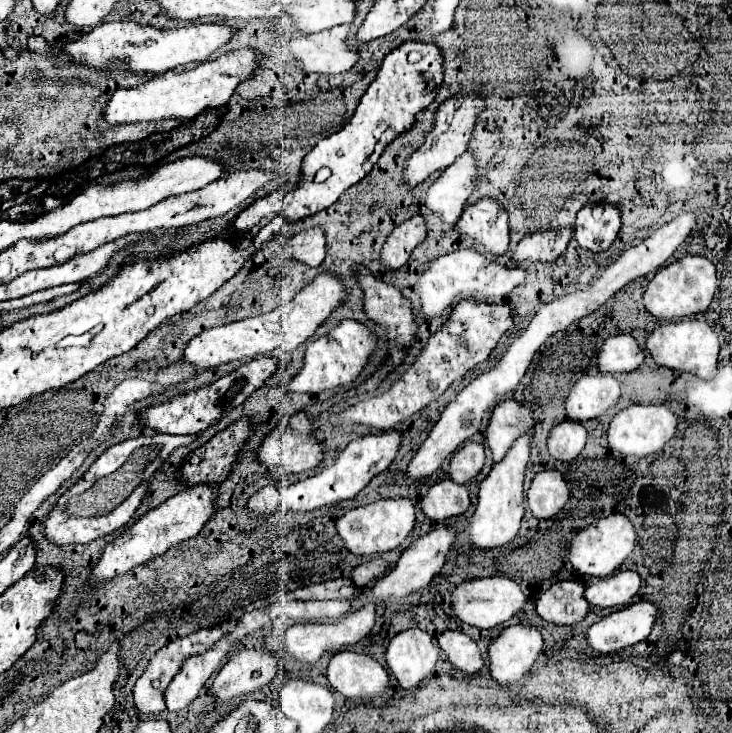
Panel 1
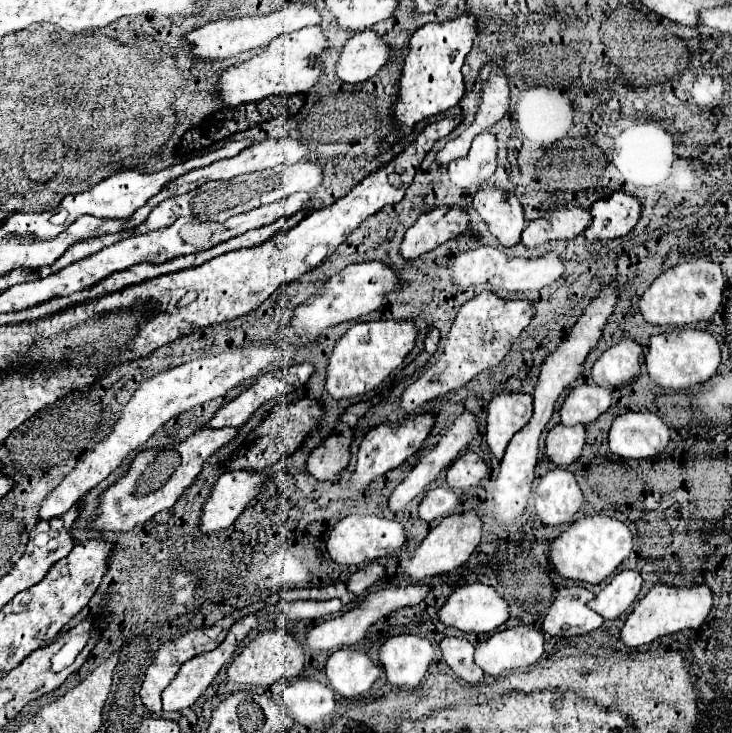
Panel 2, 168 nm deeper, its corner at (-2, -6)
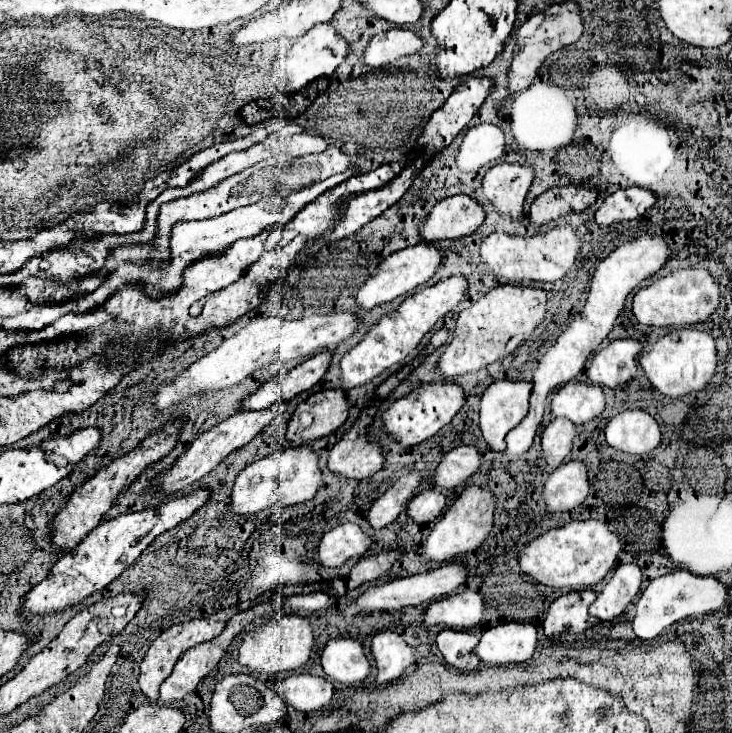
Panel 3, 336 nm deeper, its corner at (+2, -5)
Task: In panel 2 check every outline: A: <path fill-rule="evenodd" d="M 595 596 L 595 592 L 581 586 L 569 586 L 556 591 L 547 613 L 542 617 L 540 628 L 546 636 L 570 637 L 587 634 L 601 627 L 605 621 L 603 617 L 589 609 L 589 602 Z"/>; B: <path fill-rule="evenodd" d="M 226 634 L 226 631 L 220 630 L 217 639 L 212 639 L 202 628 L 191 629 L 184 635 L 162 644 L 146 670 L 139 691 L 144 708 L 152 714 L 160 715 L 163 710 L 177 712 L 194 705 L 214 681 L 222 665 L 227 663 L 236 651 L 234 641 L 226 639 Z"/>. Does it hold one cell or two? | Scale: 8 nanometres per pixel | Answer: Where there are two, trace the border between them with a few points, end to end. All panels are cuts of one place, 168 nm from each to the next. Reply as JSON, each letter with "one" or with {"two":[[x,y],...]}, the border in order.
{"A":"one","B":{"two":[[225,638],[214,648],[192,656],[179,667],[160,694],[163,709]]}}

